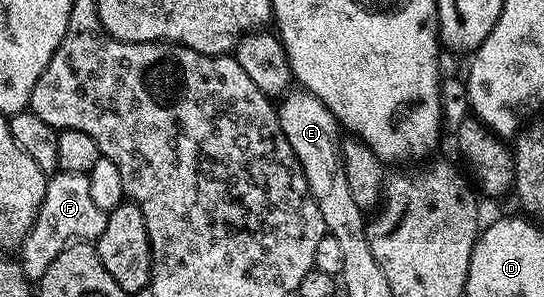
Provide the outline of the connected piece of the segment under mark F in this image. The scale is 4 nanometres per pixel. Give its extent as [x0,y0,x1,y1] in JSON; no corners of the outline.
[17,171,107,281]

